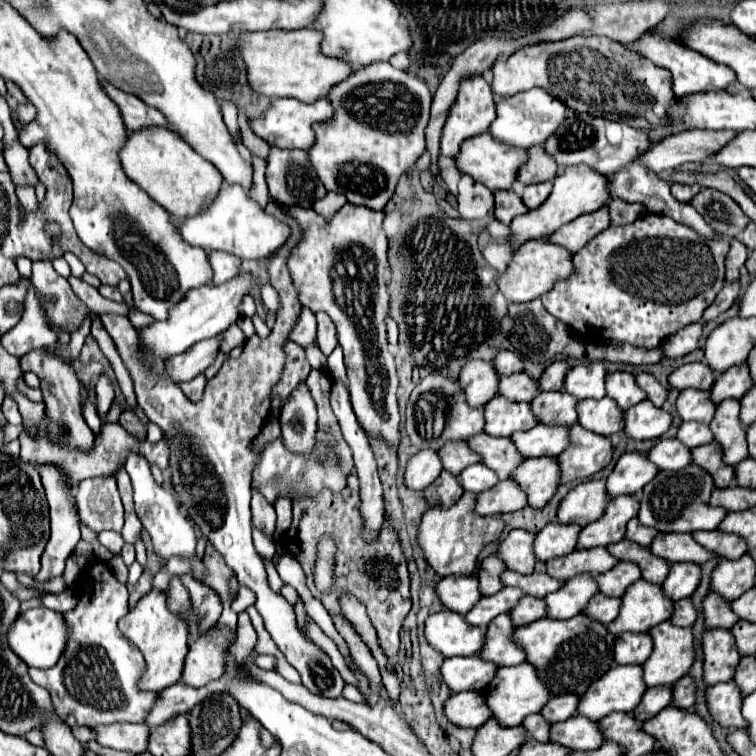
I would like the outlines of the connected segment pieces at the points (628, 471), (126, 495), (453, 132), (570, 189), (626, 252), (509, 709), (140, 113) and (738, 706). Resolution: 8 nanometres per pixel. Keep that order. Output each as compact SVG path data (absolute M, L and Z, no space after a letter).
M628 451L618 459L614 471L606 479L608 495L636 495L646 483L654 479L654 475L658 475L658 469L648 461L646 453Z
M124 469L118 471L116 481L118 481L118 489L120 489L120 493L122 493L122 501L124 501L124 503L132 501L132 483L130 483L130 477L128 477L128 473L126 473Z
M472 75L472 77L464 77L460 81L460 89L458 89L458 97L450 107L444 131L442 131L442 139L440 139L440 151L444 155L454 157L460 149L460 143L468 137L474 137L478 133L488 131L490 123L496 117L496 109L494 109L494 99L490 93L490 85L482 75Z
M566 169L562 175L554 179L554 189L550 197L534 211L528 211L524 215L518 215L510 223L510 249L512 253L526 241L532 239L548 239L554 231L558 231L562 225L574 221L576 217L584 213L592 213L600 209L608 201L608 189L606 189L606 177L600 173L594 173L592 169Z
M646 215L630 225L614 227L598 233L584 249L574 255L574 277L558 281L554 289L542 295L542 303L556 319L570 325L576 333L600 333L604 339L624 341L636 347L658 347L662 339L690 323L700 321L706 307L724 287L724 259L730 249L730 239L724 235L704 237L692 227L676 223L666 215Z
M522 663L522 665L514 665L514 667L500 667L498 677L494 677L494 681L490 681L490 685L486 687L486 703L492 709L492 717L496 717L504 727L520 725L526 715L540 713L542 707L550 699L552 699L550 689L538 677L536 667L530 663Z
M102 81L102 89L118 105L128 131L136 131L142 127L154 127L154 125L166 125L166 119L162 117L162 113L158 113L154 107L148 107L142 99L130 93L122 93L120 89L116 89L114 85L106 81Z
M734 681L716 683L708 687L706 699L708 699L708 707L710 707L714 721L718 721L722 727L728 727L728 729L748 727L746 719L742 717L744 695L742 695L742 689L738 689Z

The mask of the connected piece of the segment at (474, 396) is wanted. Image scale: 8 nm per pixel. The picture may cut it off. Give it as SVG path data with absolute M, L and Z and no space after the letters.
M468 361L462 371L458 383L466 393L466 399L474 407L484 407L486 401L498 395L500 375L490 361Z

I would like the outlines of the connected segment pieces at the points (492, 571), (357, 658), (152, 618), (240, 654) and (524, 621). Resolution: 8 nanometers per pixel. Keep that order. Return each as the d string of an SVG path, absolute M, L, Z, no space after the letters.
M490 555L482 561L480 569L478 569L478 579L480 579L480 591L482 595L494 595L498 593L504 585L502 585L502 573L506 571L506 563L496 557L496 555Z
M332 617L332 619L334 619L334 625L336 625L338 633L346 639L356 667L358 667L358 669L362 671L362 675L368 679L370 689L372 689L372 695L374 695L374 697L380 697L380 691L382 691L384 685L382 685L382 677L380 677L378 663L376 663L376 659L372 657L370 649L362 643L362 639L356 635L356 631L350 627L348 621L344 621L342 617Z
M164 591L146 593L136 603L136 607L118 621L118 629L140 649L146 661L146 671L138 681L138 689L160 693L162 689L174 685L180 679L186 649L188 649L188 633L186 633L186 625L182 625L182 621L178 621L178 617L174 617L166 609Z
M242 611L238 615L238 639L230 649L234 649L234 657L238 657L238 661L246 661L254 645L256 645L256 631L250 623L250 617Z
M526 595L524 601L518 603L518 605L510 611L510 615L514 615L514 623L516 623L518 627L528 625L528 623L532 623L532 621L538 621L538 619L546 617L546 613L548 613L546 601L544 601L544 599L538 599L538 597L530 597L530 595Z

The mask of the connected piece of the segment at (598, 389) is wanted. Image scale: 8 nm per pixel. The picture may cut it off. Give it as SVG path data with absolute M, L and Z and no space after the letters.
M602 361L582 363L566 375L564 391L578 399L602 399L606 395L606 367Z

